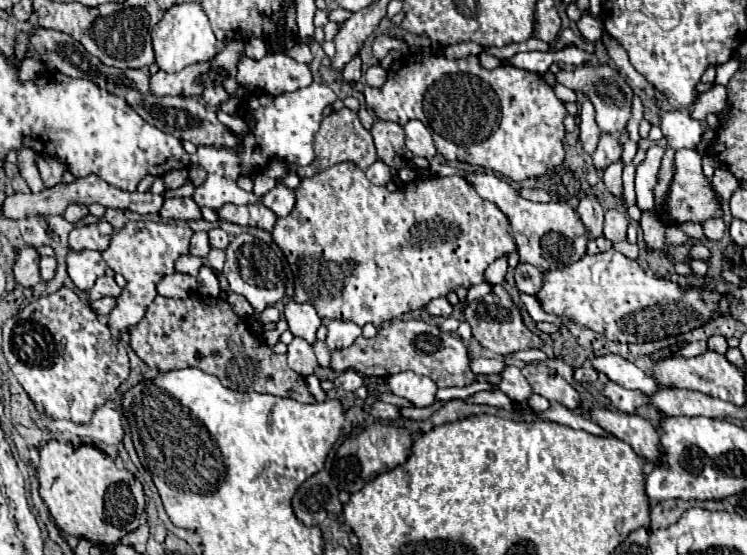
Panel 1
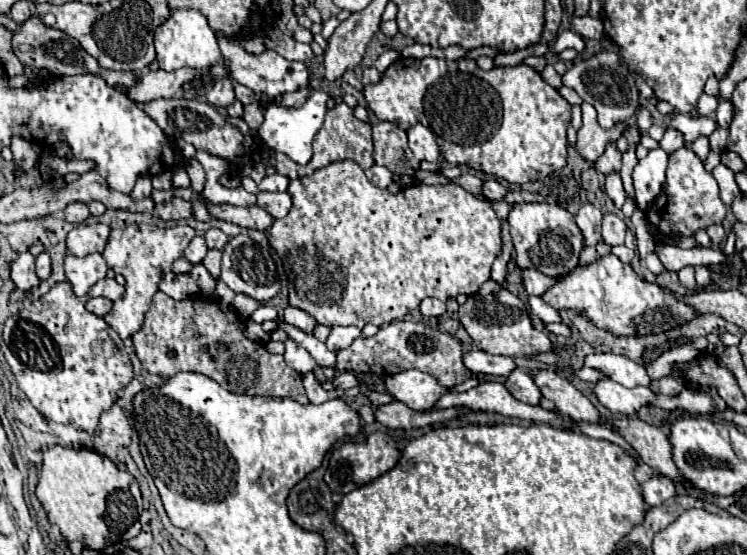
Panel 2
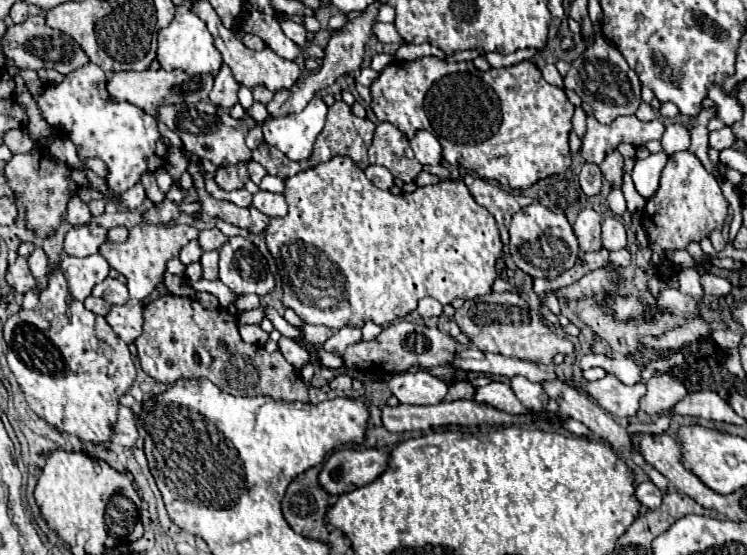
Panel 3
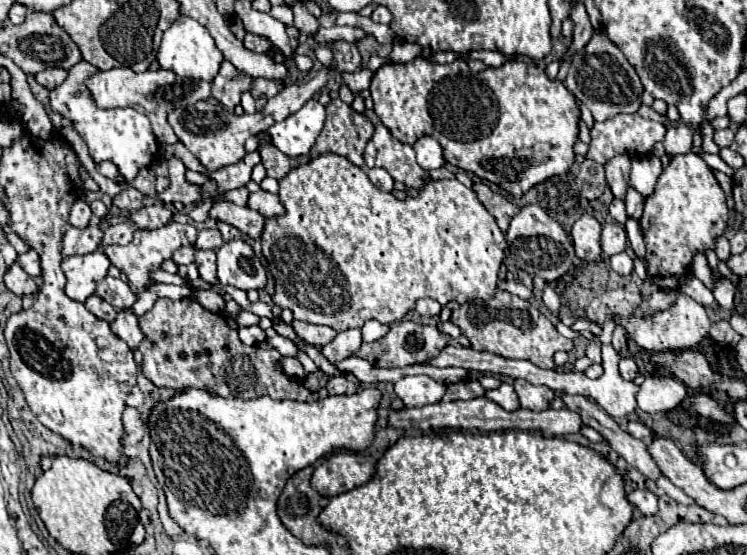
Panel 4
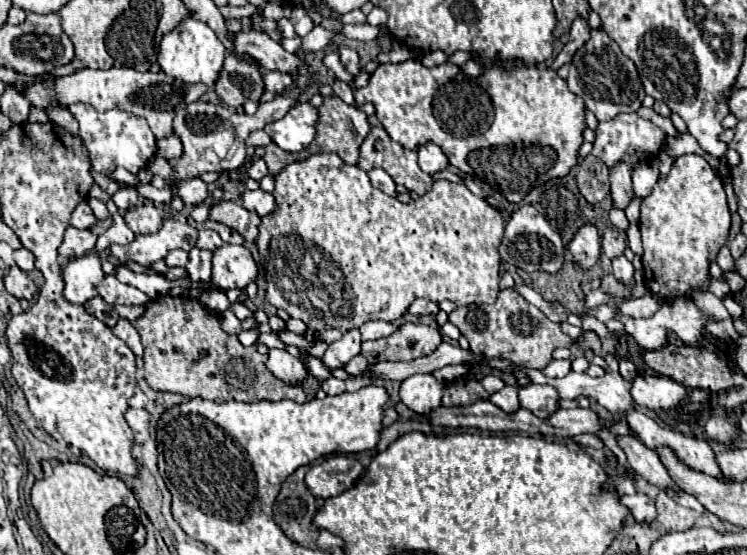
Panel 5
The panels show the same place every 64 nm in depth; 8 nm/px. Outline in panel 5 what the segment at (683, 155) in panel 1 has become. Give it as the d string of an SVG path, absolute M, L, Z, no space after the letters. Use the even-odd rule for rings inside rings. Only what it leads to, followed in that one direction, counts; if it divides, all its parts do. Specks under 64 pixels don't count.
M698 154L678 156L666 178L660 178L640 206L644 282L662 300L688 296L692 288L708 286L708 262L726 244L730 210L720 174Z

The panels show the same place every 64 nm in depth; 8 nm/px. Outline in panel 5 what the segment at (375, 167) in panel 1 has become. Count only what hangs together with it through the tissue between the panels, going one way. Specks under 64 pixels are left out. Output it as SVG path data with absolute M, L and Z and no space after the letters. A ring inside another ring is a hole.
M374 168L374 170L370 170L368 176L370 176L370 182L372 182L374 188L386 192L388 196L394 196L394 194L396 194L396 184L394 184L394 180L392 180L390 174L384 172L382 168Z

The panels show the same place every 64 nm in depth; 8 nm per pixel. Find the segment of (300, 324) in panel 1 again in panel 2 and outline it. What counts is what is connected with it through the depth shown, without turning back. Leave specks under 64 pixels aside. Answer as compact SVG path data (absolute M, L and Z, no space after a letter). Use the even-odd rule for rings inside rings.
M288 306L284 310L284 322L288 322L290 326L306 332L308 336L312 336L312 330L316 328L316 320L310 312L302 310L302 308L296 308L296 306Z

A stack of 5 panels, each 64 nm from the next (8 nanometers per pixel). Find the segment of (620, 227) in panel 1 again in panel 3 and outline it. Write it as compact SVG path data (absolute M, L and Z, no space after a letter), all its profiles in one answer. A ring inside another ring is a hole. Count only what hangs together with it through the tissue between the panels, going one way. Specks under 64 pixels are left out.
M606 216L602 222L602 246L608 250L626 248L626 226L618 216Z

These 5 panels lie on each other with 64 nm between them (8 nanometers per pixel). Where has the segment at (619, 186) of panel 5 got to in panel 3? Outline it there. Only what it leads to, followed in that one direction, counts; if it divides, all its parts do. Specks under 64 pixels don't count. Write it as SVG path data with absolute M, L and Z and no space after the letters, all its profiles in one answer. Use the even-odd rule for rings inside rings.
M612 150L604 162L600 164L600 170L604 174L604 178L610 182L610 184L616 184L620 186L622 184L622 166L624 166L624 158L618 150Z

